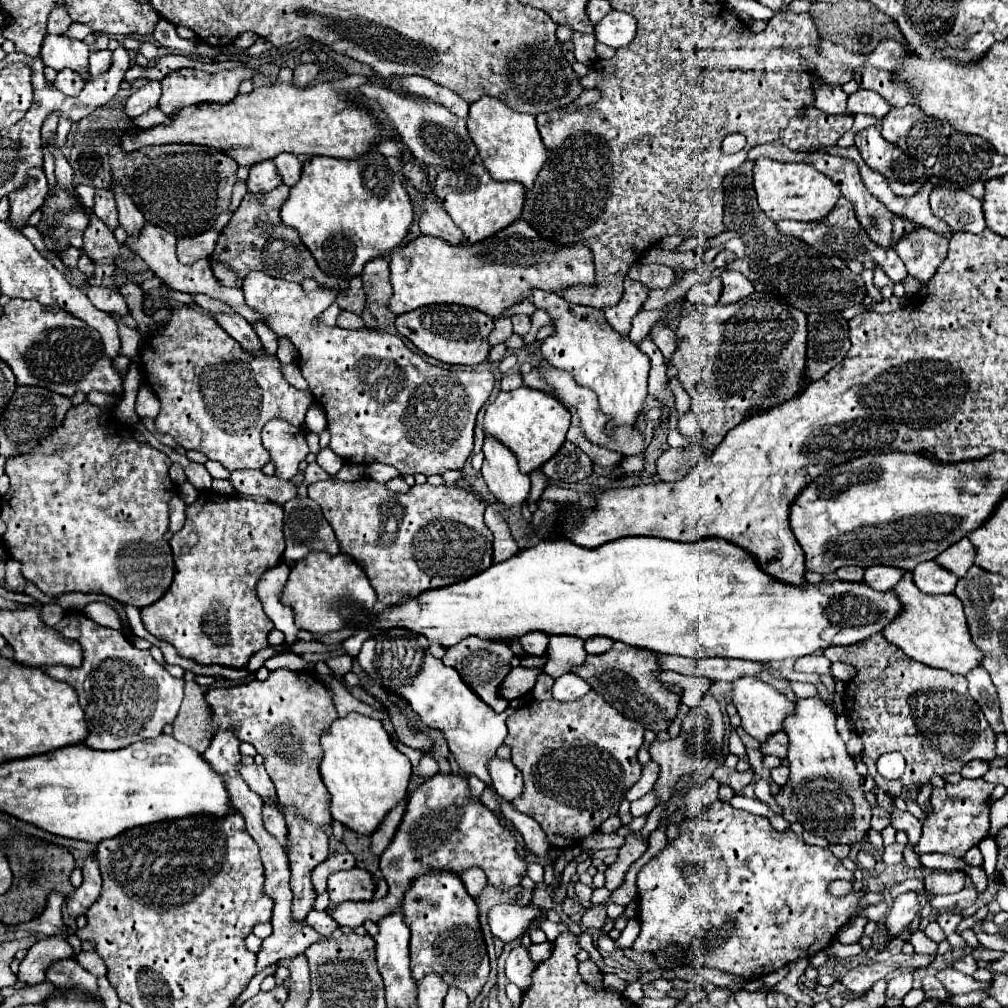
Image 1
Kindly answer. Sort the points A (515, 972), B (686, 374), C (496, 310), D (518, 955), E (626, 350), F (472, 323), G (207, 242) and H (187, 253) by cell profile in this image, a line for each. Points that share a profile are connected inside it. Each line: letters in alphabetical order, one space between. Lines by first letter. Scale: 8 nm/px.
A D
B
C
E
F
G H

